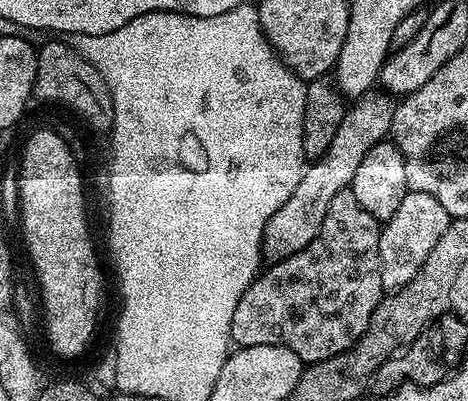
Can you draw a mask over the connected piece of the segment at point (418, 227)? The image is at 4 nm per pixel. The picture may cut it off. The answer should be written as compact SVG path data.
M408 192L398 211L394 211L392 218L383 222L380 231L378 251L382 267L382 287L386 291L395 291L410 283L410 279L418 275L422 263L426 263L426 255L430 255L430 251L434 251L438 244L438 239L442 239L449 224L446 207L442 207L442 203L434 199L434 195Z

